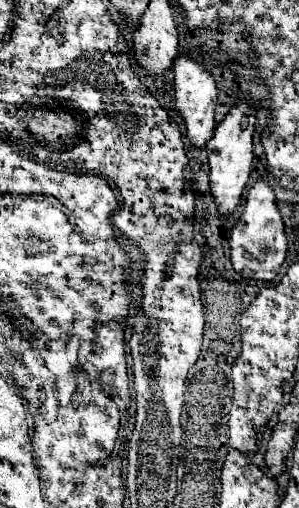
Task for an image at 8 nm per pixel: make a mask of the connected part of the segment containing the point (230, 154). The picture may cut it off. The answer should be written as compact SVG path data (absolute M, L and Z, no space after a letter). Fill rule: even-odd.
M244 99L226 113L226 117L216 125L214 137L206 143L208 163L210 163L210 193L218 203L218 211L222 215L232 215L240 205L244 185L252 171L252 135L256 129L256 107L246 103Z

